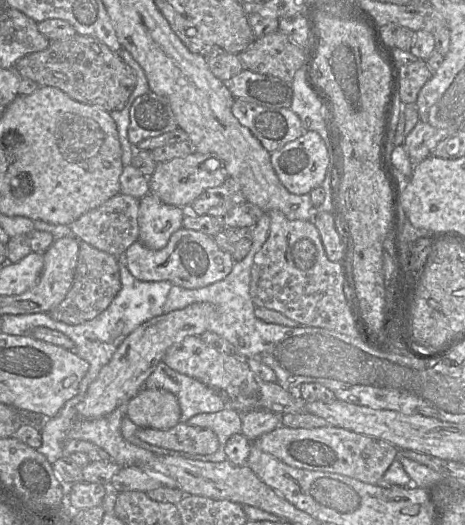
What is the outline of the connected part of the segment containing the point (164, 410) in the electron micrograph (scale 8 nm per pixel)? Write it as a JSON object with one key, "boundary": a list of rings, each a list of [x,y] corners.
{"boundary":[[[144,387],[128,402],[127,416],[141,428],[170,429],[180,422],[181,410],[173,393]]]}

